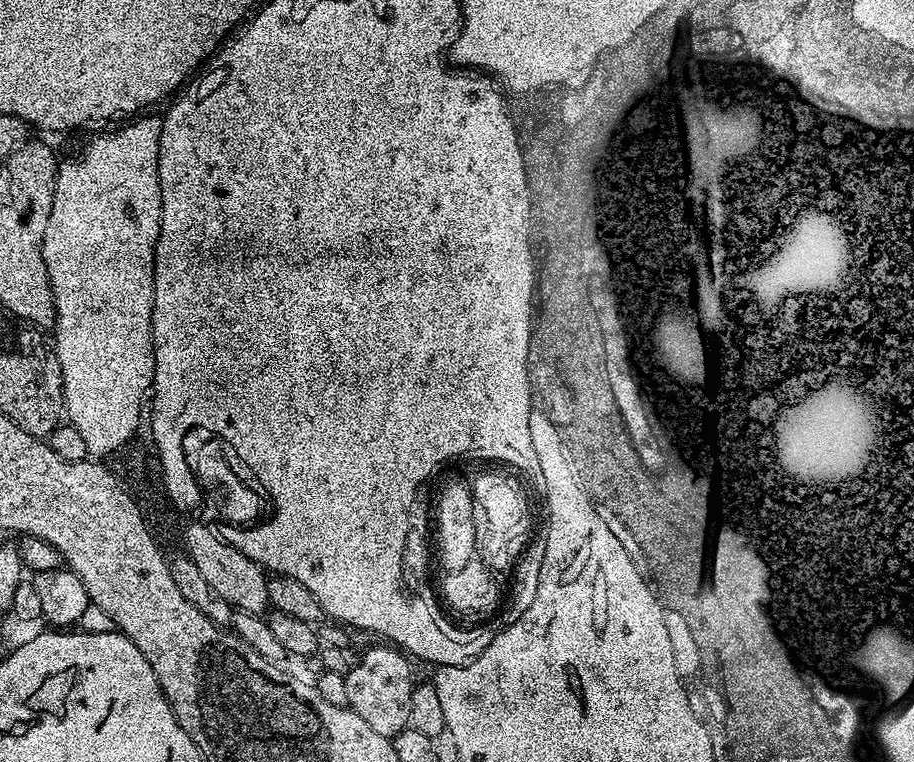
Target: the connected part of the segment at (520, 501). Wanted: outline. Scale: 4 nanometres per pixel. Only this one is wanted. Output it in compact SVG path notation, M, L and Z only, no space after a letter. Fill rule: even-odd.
M500 472L480 475L471 483L474 496L477 548L487 567L494 571L508 571L515 567L530 542L532 512L530 502L521 482Z

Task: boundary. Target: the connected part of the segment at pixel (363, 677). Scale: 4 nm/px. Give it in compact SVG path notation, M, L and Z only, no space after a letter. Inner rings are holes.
M384 647L388 648L370 649L360 661L356 660L351 665L347 676L344 678L346 698L348 699L348 707L360 715L373 730L378 730L378 734L383 736L395 738L403 728L409 727L410 698L412 697L414 679L412 680L412 668L408 665L410 663L409 657L395 647Z

